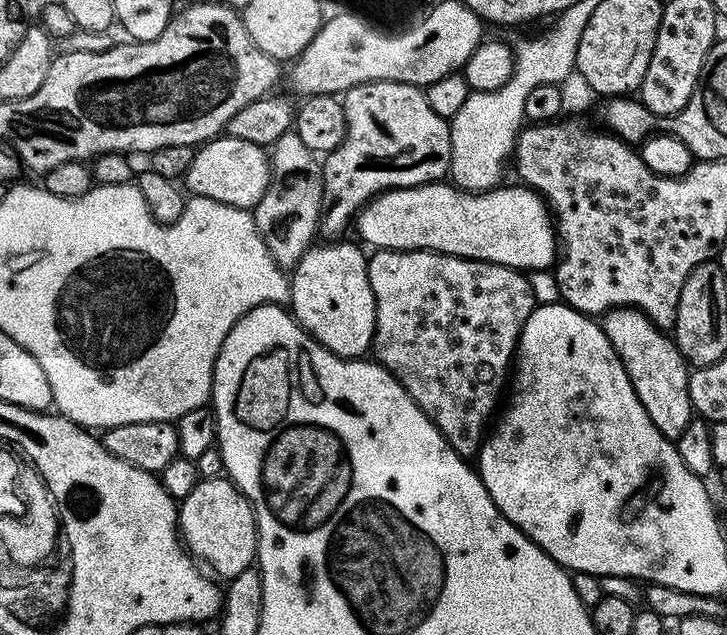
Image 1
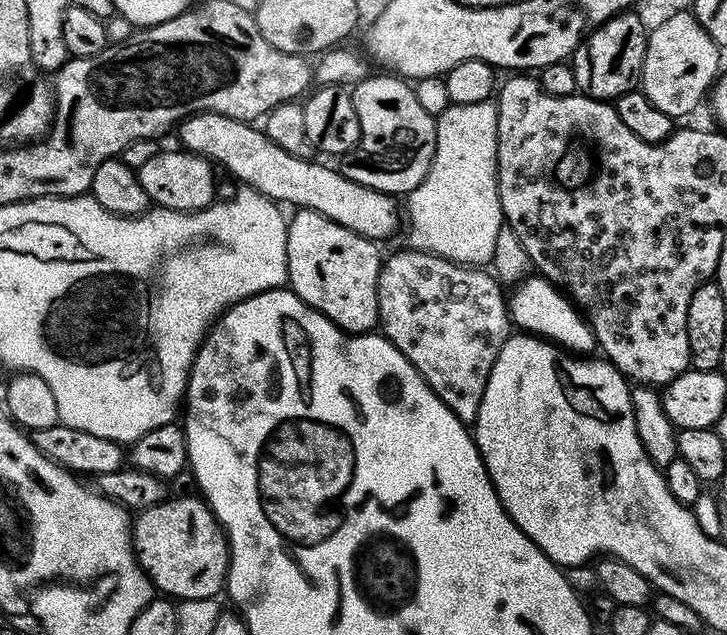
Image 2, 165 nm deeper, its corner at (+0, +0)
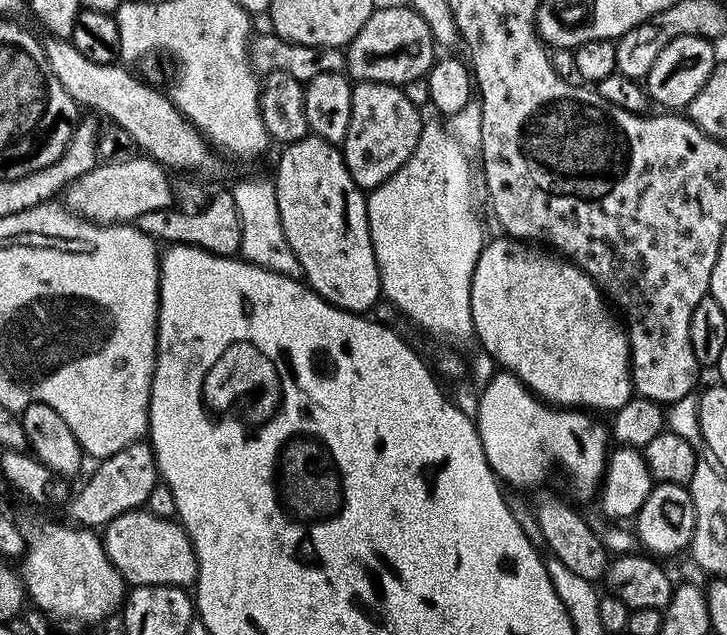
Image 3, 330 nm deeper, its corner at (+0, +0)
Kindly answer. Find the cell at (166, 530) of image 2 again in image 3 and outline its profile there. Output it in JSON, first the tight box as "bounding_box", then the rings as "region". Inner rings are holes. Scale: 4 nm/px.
{"bounding_box":[102,510,198,589],"region":[[[147,510],[118,514],[102,529],[104,549],[110,562],[129,585],[178,586],[191,589],[198,574],[198,558],[184,525],[175,519],[155,516]]]}

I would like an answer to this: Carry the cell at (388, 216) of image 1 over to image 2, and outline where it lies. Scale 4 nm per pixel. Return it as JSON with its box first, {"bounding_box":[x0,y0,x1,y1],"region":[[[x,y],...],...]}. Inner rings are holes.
{"bounding_box":[178,112,402,242],"region":[[[199,112],[196,116],[188,116],[181,120],[178,125],[180,140],[185,149],[190,152],[197,152],[199,156],[204,156],[212,161],[213,165],[225,168],[234,179],[243,187],[253,188],[261,192],[266,198],[277,202],[283,202],[285,205],[293,204],[293,209],[307,210],[317,212],[358,234],[362,234],[368,240],[383,242],[387,236],[392,236],[396,232],[396,227],[401,227],[402,212],[396,209],[396,204],[391,195],[386,192],[379,192],[373,188],[362,186],[358,182],[350,182],[335,167],[327,168],[324,164],[319,164],[313,158],[303,156],[291,156],[282,146],[270,142],[270,138],[255,123],[247,120],[235,120],[222,114],[213,112]]]}

